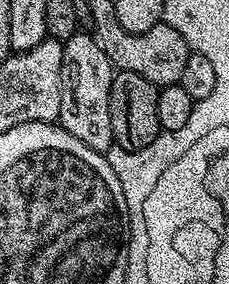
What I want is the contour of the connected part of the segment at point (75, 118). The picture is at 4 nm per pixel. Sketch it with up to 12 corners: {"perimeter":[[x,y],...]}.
{"perimeter":[[94,35],[63,42],[58,124],[85,147],[115,145],[117,70]]}

